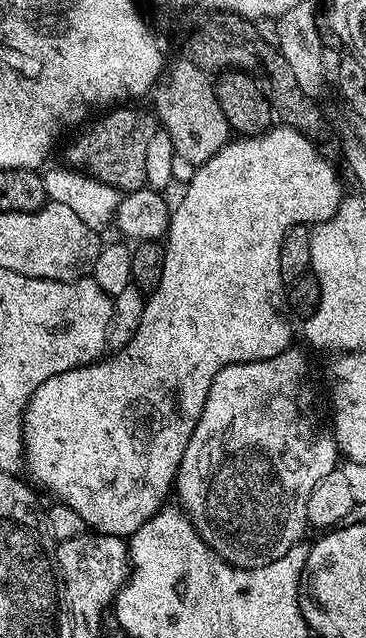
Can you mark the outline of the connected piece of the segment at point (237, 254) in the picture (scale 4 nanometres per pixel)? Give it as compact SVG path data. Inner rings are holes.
M275 124L262 134L239 136L228 141L210 160L196 166L195 175L186 183L184 190L187 191L184 192L183 199L176 206L174 203L171 210L171 223L167 225L165 235L161 280L157 288L146 295L141 324L137 324L133 340L129 340L125 348L108 353L98 362L90 362L88 366L78 366L69 372L49 376L49 380L42 382L31 393L23 413L23 461L26 473L31 473L30 481L36 487L44 486L52 494L52 499L71 506L73 512L81 516L84 527L90 528L94 533L130 539L137 528L145 524L145 520L149 520L168 505L170 498L167 497L172 497L181 456L185 456L185 448L189 448L189 436L193 436L193 428L197 428L197 420L205 408L207 393L221 367L230 366L232 362L269 360L292 345L291 326L287 323L288 315L285 313L285 284L281 280L281 240L289 228L329 220L345 197L334 168L323 159L322 152L315 146L318 145L294 126Z

